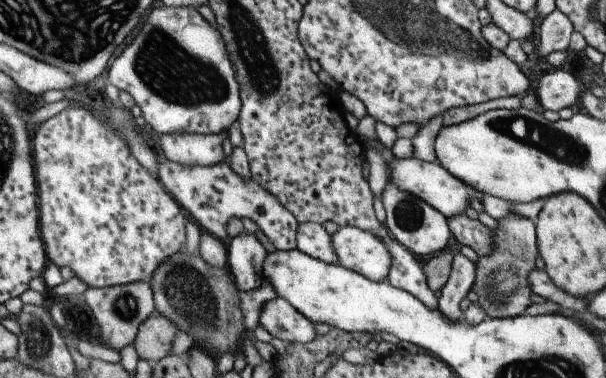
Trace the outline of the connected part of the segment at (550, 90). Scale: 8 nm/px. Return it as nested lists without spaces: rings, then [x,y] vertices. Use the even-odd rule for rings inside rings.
[[[549,70],[539,80],[537,100],[541,110],[558,111],[579,101],[580,94],[587,90],[572,73],[561,70]]]

